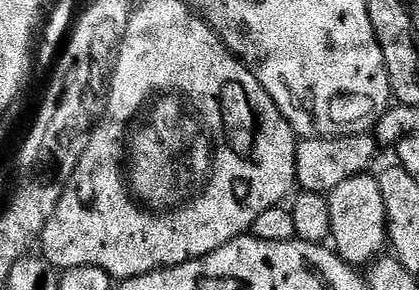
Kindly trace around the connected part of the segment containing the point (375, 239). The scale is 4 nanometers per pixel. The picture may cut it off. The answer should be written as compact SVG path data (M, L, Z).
M366 173L351 177L327 195L333 230L331 243L337 254L350 265L365 262L368 264L376 260L382 254L381 246L386 246L387 243L387 220L381 185L374 176L373 179L371 176L372 174Z

